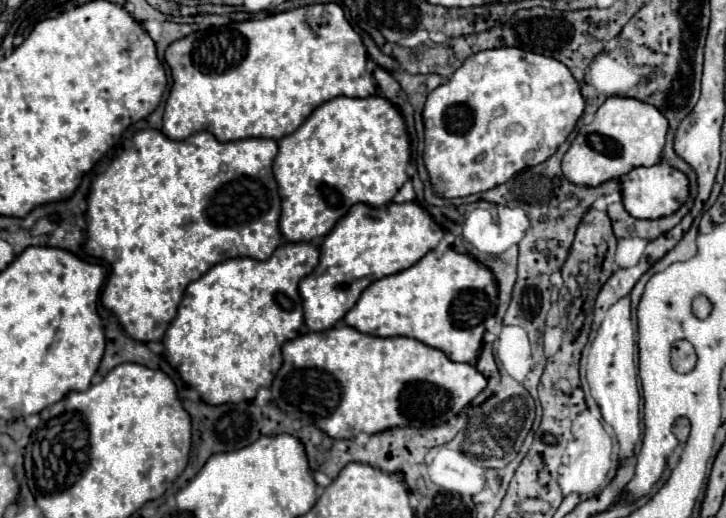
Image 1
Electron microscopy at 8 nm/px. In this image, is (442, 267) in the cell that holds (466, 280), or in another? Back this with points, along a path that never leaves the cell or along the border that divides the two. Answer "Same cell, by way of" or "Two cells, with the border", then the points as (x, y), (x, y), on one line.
Same cell, by way of (463, 270)

